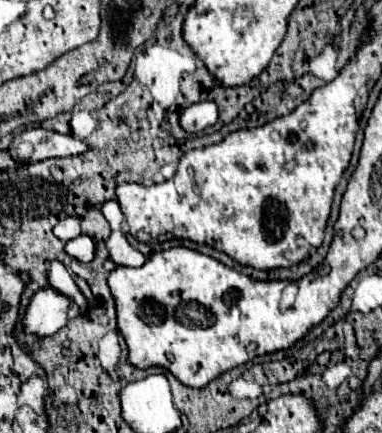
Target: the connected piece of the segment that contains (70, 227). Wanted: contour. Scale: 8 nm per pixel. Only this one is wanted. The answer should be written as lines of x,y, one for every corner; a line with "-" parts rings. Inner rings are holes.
64,217
62,221
58,221
58,225
52,227
52,233
54,233
58,239
62,239
62,241
70,241
70,239
78,237
78,235
80,235
80,233
78,233
80,227
76,227
76,219
78,219
78,217

